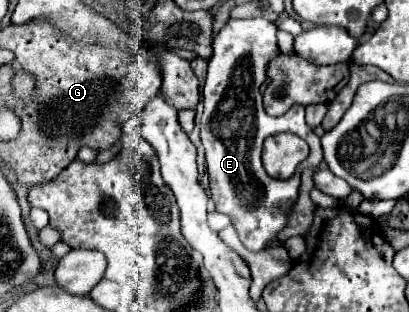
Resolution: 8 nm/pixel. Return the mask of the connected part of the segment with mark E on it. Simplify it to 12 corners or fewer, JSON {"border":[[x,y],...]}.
{"border":[[228,19],[202,89],[210,193],[248,251],[286,227],[300,193],[260,161],[290,131],[322,161],[296,105],[262,109],[276,25]]}

